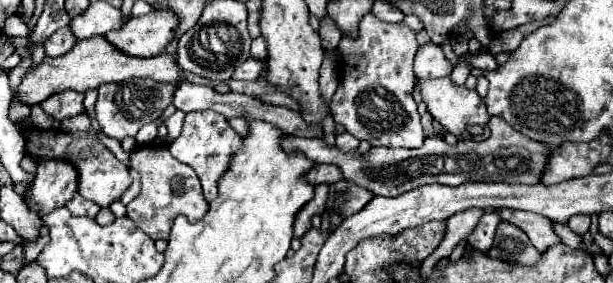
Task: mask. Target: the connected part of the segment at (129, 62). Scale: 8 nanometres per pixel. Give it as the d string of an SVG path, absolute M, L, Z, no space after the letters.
M93 37L93 39L77 41L69 53L65 53L57 59L45 57L45 61L37 69L27 71L27 75L23 77L23 81L19 85L19 99L27 105L35 105L35 103L45 101L49 95L61 93L67 89L85 93L87 89L97 89L101 83L117 83L117 81L127 81L127 79L135 79L135 77L149 77L153 81L171 83L171 85L181 83L179 65L173 55L163 53L163 55L155 55L151 59L129 57L127 53L117 51L107 39Z

